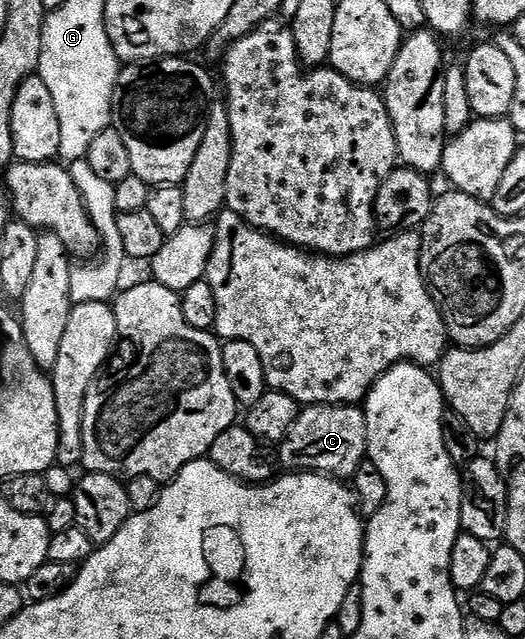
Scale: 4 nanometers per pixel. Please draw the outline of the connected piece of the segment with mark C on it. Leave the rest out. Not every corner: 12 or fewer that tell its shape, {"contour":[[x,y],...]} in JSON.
{"contour":[[316,404],[280,445],[283,469],[352,478],[366,413]]}

